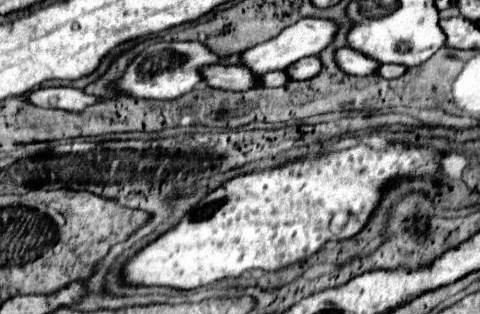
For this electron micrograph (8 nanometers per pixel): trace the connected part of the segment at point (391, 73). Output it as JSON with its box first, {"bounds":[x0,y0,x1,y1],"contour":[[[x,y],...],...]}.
{"bounds":[376,64,407,79],"contour":[[[381,64],[378,70],[376,70],[376,74],[380,78],[394,79],[403,75],[406,70],[407,67],[399,64]]]}

